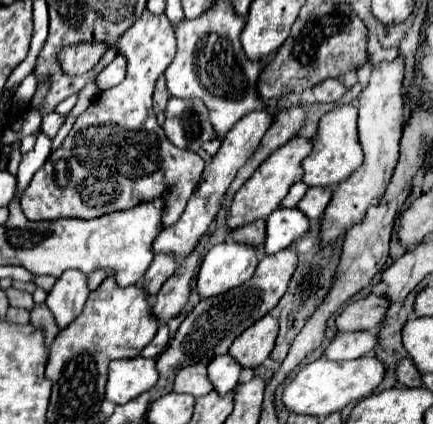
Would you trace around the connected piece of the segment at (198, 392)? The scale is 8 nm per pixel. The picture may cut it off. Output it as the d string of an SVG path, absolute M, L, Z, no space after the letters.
M191 364L191 366L183 368L175 376L175 388L173 390L177 394L191 394L195 398L209 394L213 390L213 386L207 380L207 368L205 368L205 364Z

